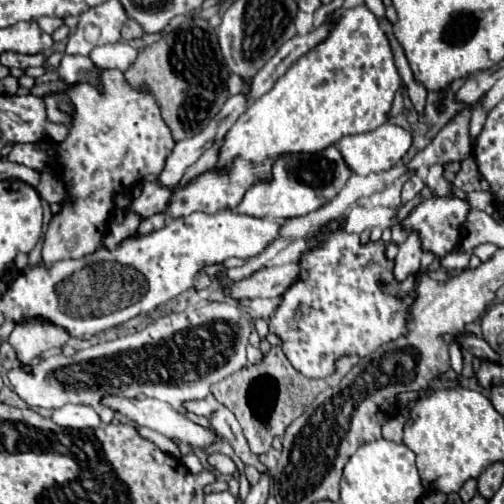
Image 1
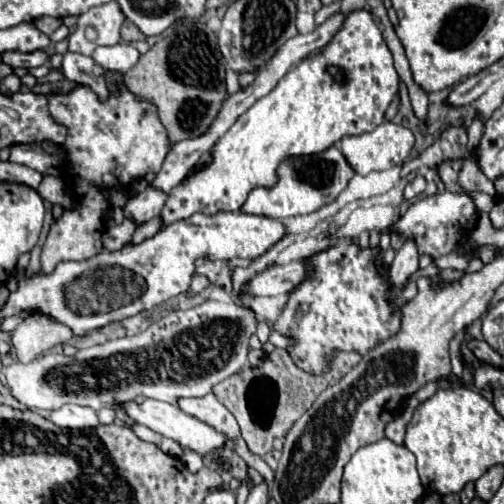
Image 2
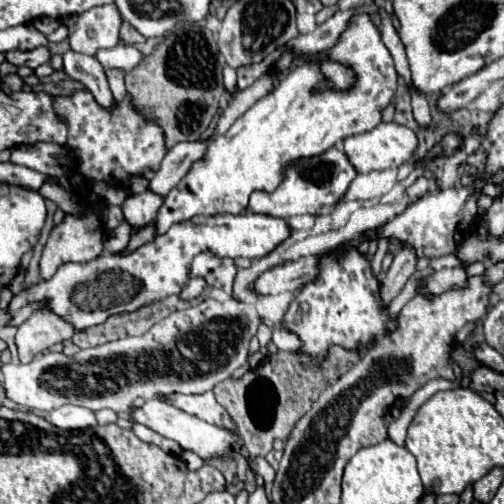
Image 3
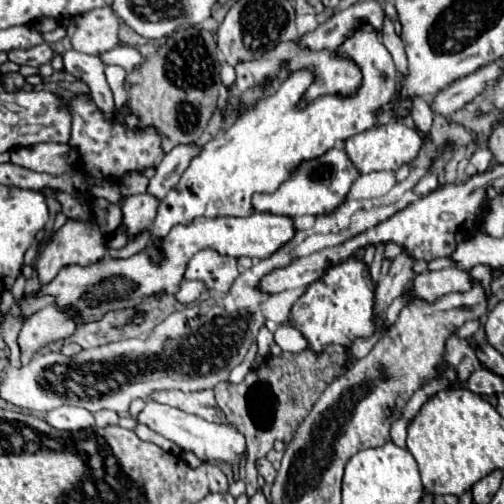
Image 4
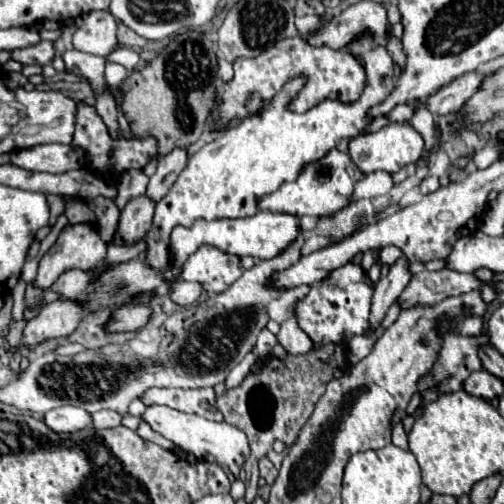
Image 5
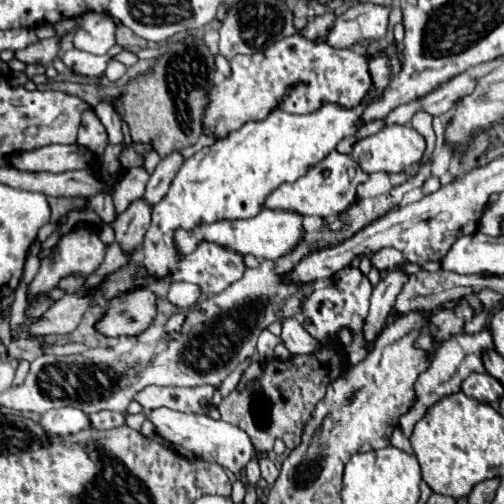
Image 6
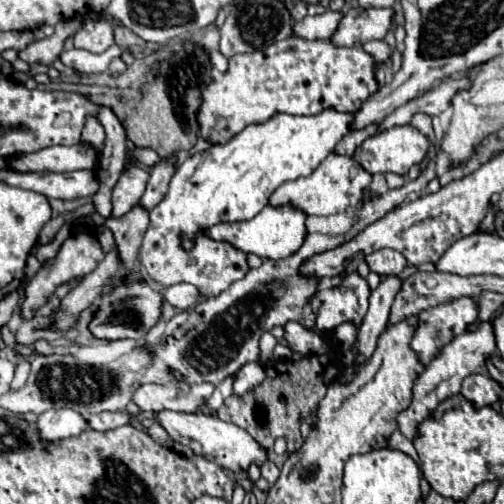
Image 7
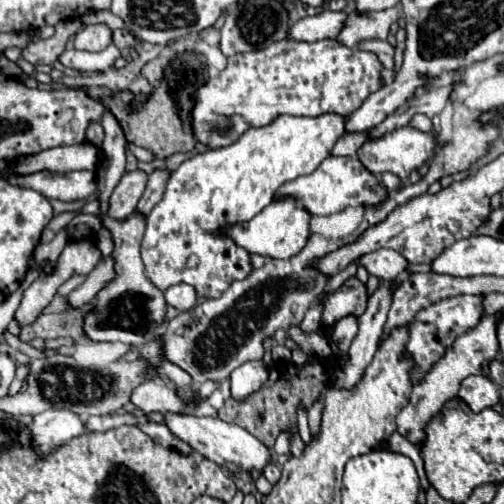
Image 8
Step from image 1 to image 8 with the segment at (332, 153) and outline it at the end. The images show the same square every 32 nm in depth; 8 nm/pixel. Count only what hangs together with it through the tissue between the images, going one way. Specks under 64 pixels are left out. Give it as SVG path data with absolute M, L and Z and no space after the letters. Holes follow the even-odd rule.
M328 156L312 174L308 176L300 176L292 182L286 182L278 194L278 198L286 198L286 196L294 196L310 214L316 216L330 216L336 212L342 212L348 206L368 206L374 208L376 204L380 204L380 200L384 200L384 196L388 196L388 190L376 180L376 176L372 172L368 172L362 162L358 158L336 158L336 156Z

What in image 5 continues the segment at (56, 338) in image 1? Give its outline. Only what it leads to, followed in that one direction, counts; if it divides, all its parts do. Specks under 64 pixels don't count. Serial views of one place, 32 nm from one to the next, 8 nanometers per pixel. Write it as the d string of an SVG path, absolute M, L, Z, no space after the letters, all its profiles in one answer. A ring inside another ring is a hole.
M56 300L50 302L36 318L26 322L22 342L28 346L36 346L48 338L60 338L72 334L80 320L84 318L84 304L76 304L76 300Z

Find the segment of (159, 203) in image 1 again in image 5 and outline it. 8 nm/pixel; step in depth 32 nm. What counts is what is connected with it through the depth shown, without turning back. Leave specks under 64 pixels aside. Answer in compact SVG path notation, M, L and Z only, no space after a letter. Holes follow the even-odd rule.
M146 196L132 198L126 208L120 212L120 220L116 226L116 236L126 244L132 246L140 242L148 228L152 226L152 214L154 214L154 202Z

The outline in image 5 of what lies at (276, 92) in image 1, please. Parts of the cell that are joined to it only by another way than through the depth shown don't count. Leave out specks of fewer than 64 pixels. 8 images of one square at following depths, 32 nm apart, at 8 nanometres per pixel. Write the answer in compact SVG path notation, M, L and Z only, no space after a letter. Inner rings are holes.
M370 36L358 38L350 44L350 52L358 54L366 66L368 86L360 100L342 104L336 100L324 100L306 114L294 114L286 110L286 104L304 86L304 78L290 80L282 92L270 102L270 106L258 114L246 118L240 126L222 132L214 142L206 144L200 152L190 156L186 168L170 192L156 204L152 228L146 232L146 264L158 272L172 264L170 234L176 226L190 228L198 218L248 218L258 212L258 200L272 194L280 184L296 180L300 172L320 158L324 158L340 140L358 136L370 122L366 110L380 104L392 90L392 58L384 46L378 46Z

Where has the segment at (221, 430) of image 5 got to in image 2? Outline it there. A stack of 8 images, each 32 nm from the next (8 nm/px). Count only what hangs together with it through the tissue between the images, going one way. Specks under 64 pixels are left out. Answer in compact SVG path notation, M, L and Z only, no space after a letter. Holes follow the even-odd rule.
M144 400L142 404L136 404L136 402L130 402L126 404L126 414L136 422L136 424L142 424L142 426L148 426L150 430L166 436L166 438L172 438L176 440L182 448L188 448L188 450L194 450L198 452L200 456L206 456L206 454L212 454L220 448L226 446L226 440L228 436L224 432L218 432L214 426L182 412L178 406L174 404L168 404L168 402L160 402L160 400Z

